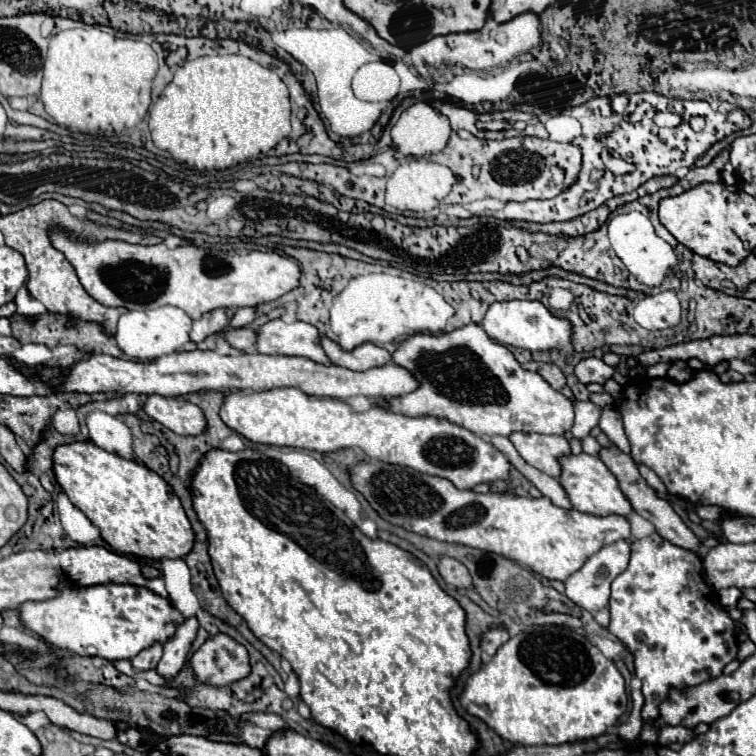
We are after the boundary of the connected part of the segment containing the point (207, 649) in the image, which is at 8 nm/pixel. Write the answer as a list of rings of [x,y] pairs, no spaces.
[[[217,634],[191,656],[191,668],[199,682],[225,686],[249,674],[249,656],[239,642]]]

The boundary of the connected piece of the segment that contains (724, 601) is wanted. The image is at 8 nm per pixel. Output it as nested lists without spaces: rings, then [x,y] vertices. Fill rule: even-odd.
[[[727,588],[727,590],[719,592],[719,604],[721,606],[733,606],[739,602],[739,598],[743,598],[743,594],[737,588]]]

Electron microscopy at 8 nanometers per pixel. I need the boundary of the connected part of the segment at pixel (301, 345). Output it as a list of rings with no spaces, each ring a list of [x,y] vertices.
[[[271,320],[259,330],[259,352],[271,356],[301,356],[323,366],[331,366],[327,354],[321,350],[319,330],[307,322],[285,324],[283,320]]]

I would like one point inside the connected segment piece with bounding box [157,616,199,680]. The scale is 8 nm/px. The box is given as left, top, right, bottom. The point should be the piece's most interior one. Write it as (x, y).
(175, 651)

